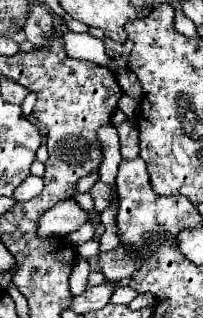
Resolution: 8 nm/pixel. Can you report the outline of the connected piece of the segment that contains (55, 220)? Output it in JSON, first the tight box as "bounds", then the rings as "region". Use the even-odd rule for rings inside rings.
{"bounds":[38,198,88,236],"region":[[[70,198],[50,208],[42,216],[42,222],[38,224],[38,236],[68,236],[70,232],[76,232],[84,222],[88,222],[88,212],[84,212],[78,202]]]}

